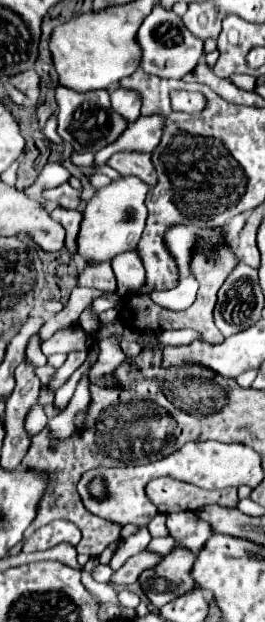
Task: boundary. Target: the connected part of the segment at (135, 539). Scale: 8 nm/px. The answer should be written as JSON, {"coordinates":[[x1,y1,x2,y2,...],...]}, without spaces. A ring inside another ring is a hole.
{"coordinates":[[140,525,134,535,130,535,125,538,125,540,123,539,122,543,120,542,109,566,113,571,117,571,128,558,146,549,150,539,152,539,152,537,150,537,150,533,148,533,148,527,146,527,146,525]]}

